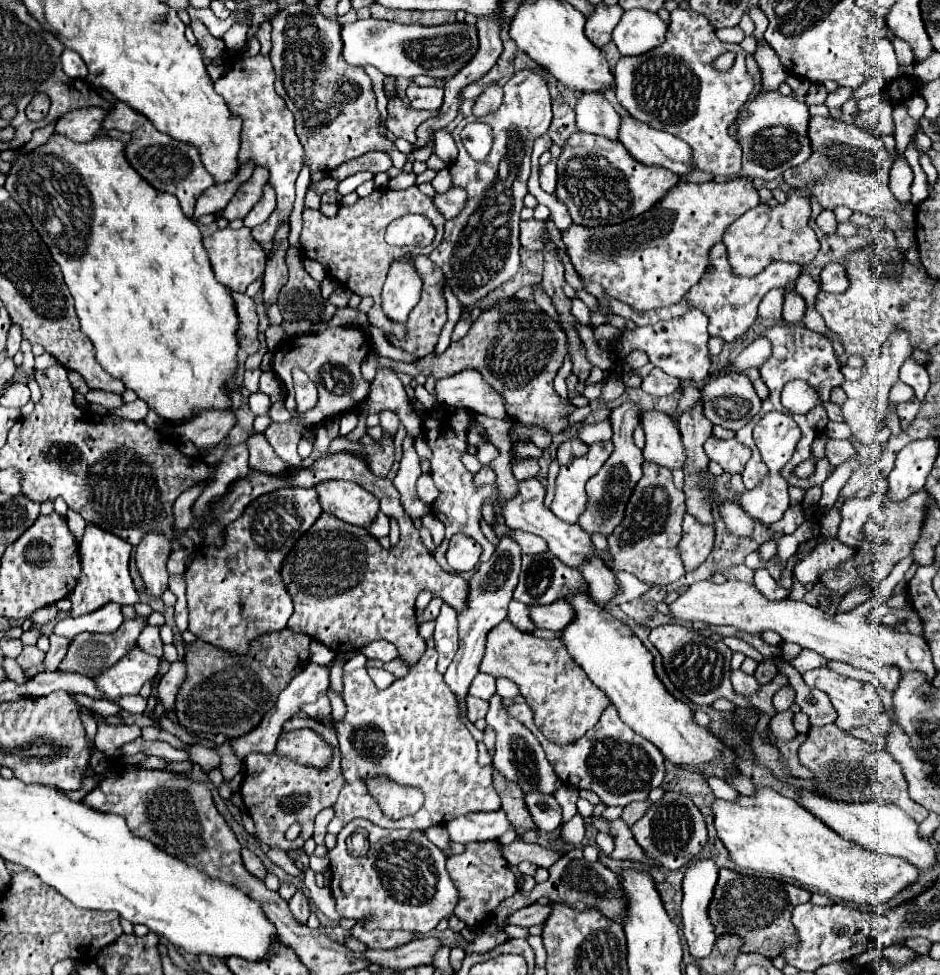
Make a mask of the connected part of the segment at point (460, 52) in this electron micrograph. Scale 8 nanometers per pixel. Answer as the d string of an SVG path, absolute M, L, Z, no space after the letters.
M356 20L352 24L344 24L342 32L342 58L350 66L374 66L386 76L404 76L414 78L420 74L432 78L452 78L462 66L478 50L478 34L474 26L466 26L464 22L450 24L450 26L406 26L400 22L388 20Z

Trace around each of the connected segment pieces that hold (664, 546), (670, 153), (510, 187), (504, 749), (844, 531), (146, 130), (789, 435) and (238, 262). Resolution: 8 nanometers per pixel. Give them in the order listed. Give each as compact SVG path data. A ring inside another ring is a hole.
M644 462L644 476L630 496L622 526L608 538L612 566L610 570L630 572L648 586L668 586L684 576L678 560L678 540L682 538L682 520L686 514L684 494L676 490L672 472L654 462Z
M622 118L620 142L644 166L660 166L676 176L686 176L694 170L692 150L684 140L654 130L634 118Z
M536 70L514 74L504 86L500 110L483 118L471 115L452 132L460 152L448 170L452 174L452 186L464 188L468 200L462 214L444 224L444 240L430 252L430 260L444 272L444 284L452 288L464 308L480 302L488 292L510 280L520 268L518 224L522 198L528 194L526 182L530 176L532 144L538 136L546 134L552 120L550 92L542 74L544 72ZM468 122L486 122L494 130L492 150L482 162L472 160L462 144L460 132Z
M490 698L490 710L486 714L486 722L488 726L492 726L496 730L496 754L492 760L492 766L510 782L518 784L522 792L532 792L538 790L542 794L552 794L554 790L558 790L558 786L562 784L560 778L554 774L552 766L546 762L546 754L542 750L542 746L538 744L538 740L534 738L532 732L528 732L522 722L510 718L506 714L506 706L502 704L502 700Z
M886 490L882 492L876 492L872 496L868 496L866 500L856 500L856 498L850 498L842 504L840 508L840 514L842 514L842 524L838 528L838 534L836 538L842 542L842 544L848 544L848 546L858 546L860 538L862 538L862 526L870 520L874 508L882 508L886 504L888 494Z
M150 122L142 124L136 132L132 132L132 140L126 144L126 160L128 164L156 190L170 192L180 200L182 212L192 218L196 198L214 184L210 174L206 174L202 162L198 160L198 150L194 150L186 142L178 142L168 134L160 134L150 126Z
M768 412L754 426L754 442L766 466L782 466L792 458L800 440L798 424L782 412Z
M248 228L216 230L214 234L204 238L204 248L210 254L210 262L212 262L216 280L220 284L224 284L226 288L230 288L234 292L246 292L248 284L252 284L254 280L262 280L264 266L266 266L266 254L262 250L262 246L254 240L254 236Z

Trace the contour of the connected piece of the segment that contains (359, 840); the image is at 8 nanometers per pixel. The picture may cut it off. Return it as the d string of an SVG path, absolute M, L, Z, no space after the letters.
M358 830L348 838L348 850L350 854L366 854L368 844L366 844L366 832Z

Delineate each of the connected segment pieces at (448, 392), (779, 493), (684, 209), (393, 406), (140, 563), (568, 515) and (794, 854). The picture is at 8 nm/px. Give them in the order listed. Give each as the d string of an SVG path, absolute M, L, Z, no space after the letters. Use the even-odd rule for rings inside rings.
M462 370L450 378L436 380L436 402L452 408L470 408L490 418L506 418L500 394L494 394L476 370Z
M770 472L758 488L744 492L740 496L740 502L744 510L758 518L764 524L778 522L784 512L790 508L790 496L788 496L788 482L780 476L780 472Z
M744 176L706 184L680 182L662 202L638 218L594 230L572 224L562 234L562 240L582 278L606 286L612 298L632 306L636 312L648 312L680 302L686 290L704 274L706 250L722 240L726 226L758 204L760 196L752 180Z
M380 368L376 372L374 382L370 384L370 394L360 404L360 410L364 414L378 414L382 410L392 410L398 414L408 434L418 436L422 432L422 418L412 412L406 390L396 372L390 368Z
M148 534L136 548L136 566L146 590L152 596L162 596L162 592L168 588L166 562L170 552L170 542L166 542L162 534Z
M594 442L582 458L570 462L570 466L562 466L556 476L556 496L552 502L552 512L564 522L578 522L580 514L586 508L586 482L604 466L604 462L614 452L614 444L610 442Z
M760 788L754 798L740 796L738 802L716 800L712 810L718 836L738 866L792 878L804 886L814 886L824 896L838 896L876 908L918 882L918 870L902 862L902 858L876 854L844 840L804 806L770 788Z

